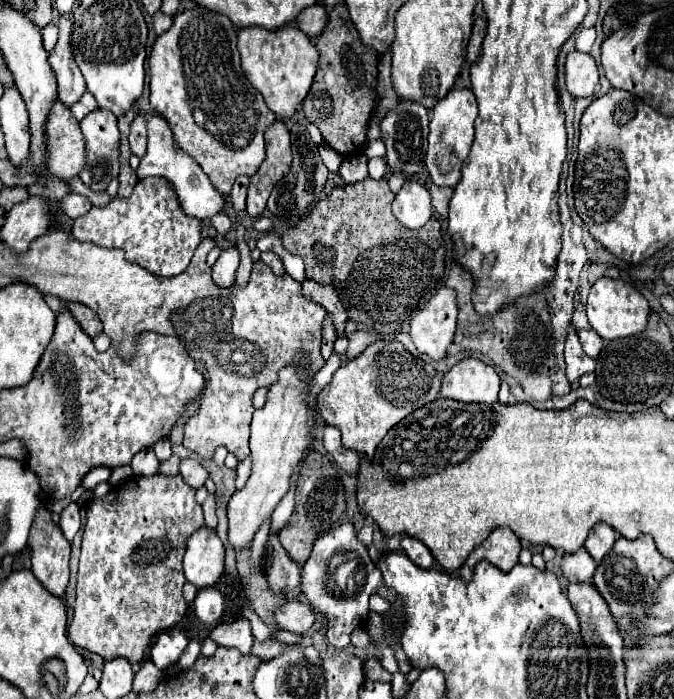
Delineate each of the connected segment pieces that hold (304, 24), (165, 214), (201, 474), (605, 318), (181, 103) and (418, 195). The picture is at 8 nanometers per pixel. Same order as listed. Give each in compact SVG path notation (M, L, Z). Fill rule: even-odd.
M311 5L311 7L305 7L299 15L297 15L297 27L309 35L309 37L317 37L325 23L327 23L327 13L325 13L325 7L321 5Z
M145 177L127 199L113 199L105 207L91 207L85 215L75 219L73 235L79 241L123 249L127 261L141 265L157 277L175 277L183 273L203 239L201 221L179 209L177 197L163 177Z
M181 459L181 465L179 465L179 475L183 477L183 481L195 489L203 487L205 479L209 477L207 469L195 461L195 459Z
M601 277L593 283L587 297L587 319L591 329L601 339L613 341L641 333L647 325L647 315L649 315L649 303L633 285L621 279L607 279L607 277Z
M203 7L183 11L173 17L171 29L153 43L149 69L151 105L167 119L177 147L205 171L221 195L229 195L239 175L251 177L263 163L263 133L275 121L275 113L241 71L237 29L225 15Z
M407 181L395 195L393 215L409 229L423 227L433 215L429 191L417 181Z

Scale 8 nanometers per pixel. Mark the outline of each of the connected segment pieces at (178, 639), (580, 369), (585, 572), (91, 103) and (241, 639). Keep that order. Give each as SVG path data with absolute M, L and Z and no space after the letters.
M167 629L157 635L155 645L151 647L151 661L155 661L159 669L167 669L179 661L187 645L189 645L189 637L185 631Z
M569 327L569 335L565 341L565 363L567 363L567 379L571 383L577 383L583 375L595 371L595 359L583 353L577 331L573 327Z
M579 549L571 555L563 555L563 573L571 583L581 583L581 581L591 581L597 569L597 563L593 557L587 553L587 549Z
M85 92L71 108L74 117L81 121L83 117L98 108L97 102L90 92Z
M239 617L231 623L219 623L211 635L209 635L217 645L223 645L223 647L235 647L241 653L247 654L251 651L251 647L254 642L253 635L251 633L251 626L247 619Z

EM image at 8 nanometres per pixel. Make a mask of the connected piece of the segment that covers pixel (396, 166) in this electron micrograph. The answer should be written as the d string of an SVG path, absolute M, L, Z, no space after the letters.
M399 101L395 113L389 113L381 121L383 143L387 147L385 161L393 173L403 173L405 177L417 175L425 165L425 149L427 149L427 133L429 133L429 111L421 105Z

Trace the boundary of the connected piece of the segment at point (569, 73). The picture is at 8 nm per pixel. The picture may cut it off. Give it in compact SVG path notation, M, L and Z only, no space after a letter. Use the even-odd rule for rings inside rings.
M571 51L565 61L565 85L573 97L591 97L599 83L599 71L591 55Z

